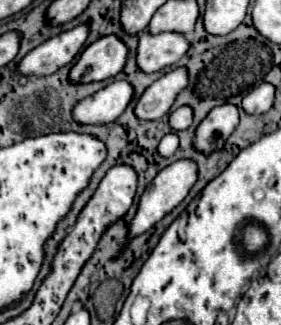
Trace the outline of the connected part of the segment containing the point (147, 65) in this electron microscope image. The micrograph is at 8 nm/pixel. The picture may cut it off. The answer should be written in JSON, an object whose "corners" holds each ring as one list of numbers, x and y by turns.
{"corners":[[144,30,140,34,136,60,138,60,140,70,156,72,156,70,176,64,186,52,188,52,186,36,180,36,178,32,150,34,148,30]]}

